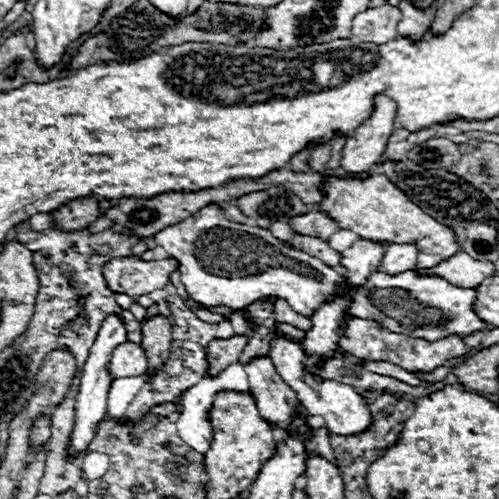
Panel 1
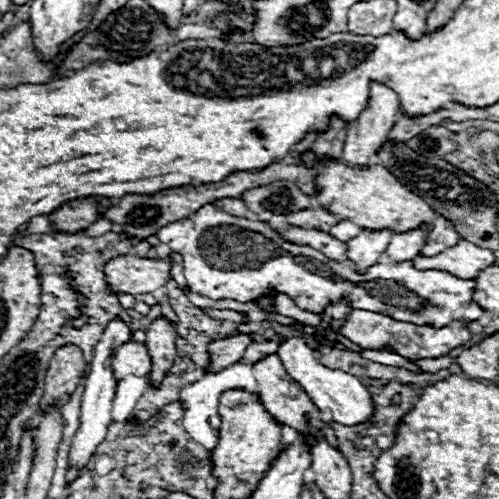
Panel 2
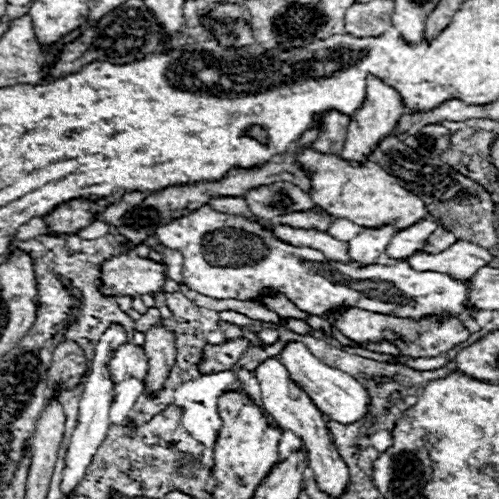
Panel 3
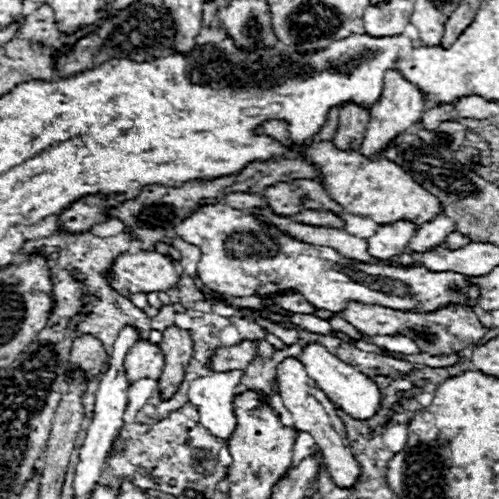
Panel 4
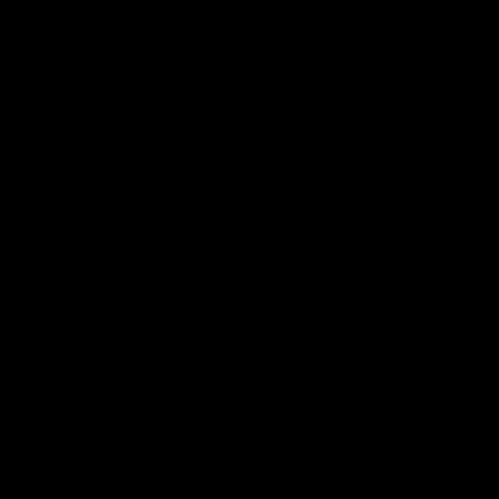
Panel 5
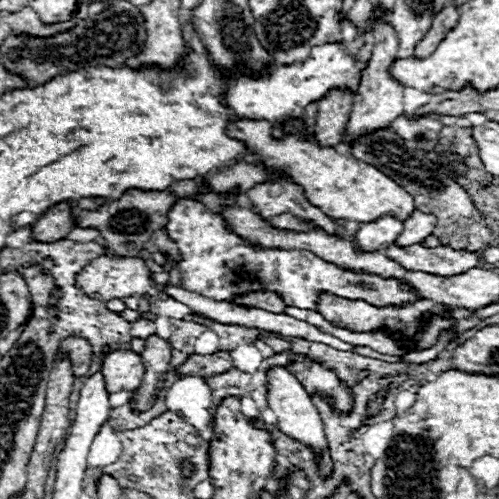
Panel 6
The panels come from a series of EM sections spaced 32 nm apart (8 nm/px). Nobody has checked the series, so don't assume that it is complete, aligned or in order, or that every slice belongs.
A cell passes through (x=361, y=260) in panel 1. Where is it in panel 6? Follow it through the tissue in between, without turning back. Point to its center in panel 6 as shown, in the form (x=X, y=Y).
(x=373, y=238)

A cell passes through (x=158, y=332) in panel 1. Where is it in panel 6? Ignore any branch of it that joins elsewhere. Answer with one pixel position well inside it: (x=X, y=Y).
(x=157, y=358)

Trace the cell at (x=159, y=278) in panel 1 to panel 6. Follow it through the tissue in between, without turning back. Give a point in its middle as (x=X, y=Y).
(x=110, y=277)

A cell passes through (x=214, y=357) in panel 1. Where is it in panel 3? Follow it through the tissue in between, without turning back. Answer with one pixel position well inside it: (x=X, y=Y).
(x=220, y=358)

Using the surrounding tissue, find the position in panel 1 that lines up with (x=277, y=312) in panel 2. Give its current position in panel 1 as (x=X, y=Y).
(x=272, y=318)

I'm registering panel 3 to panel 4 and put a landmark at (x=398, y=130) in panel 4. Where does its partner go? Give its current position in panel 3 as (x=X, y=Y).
(x=379, y=132)

